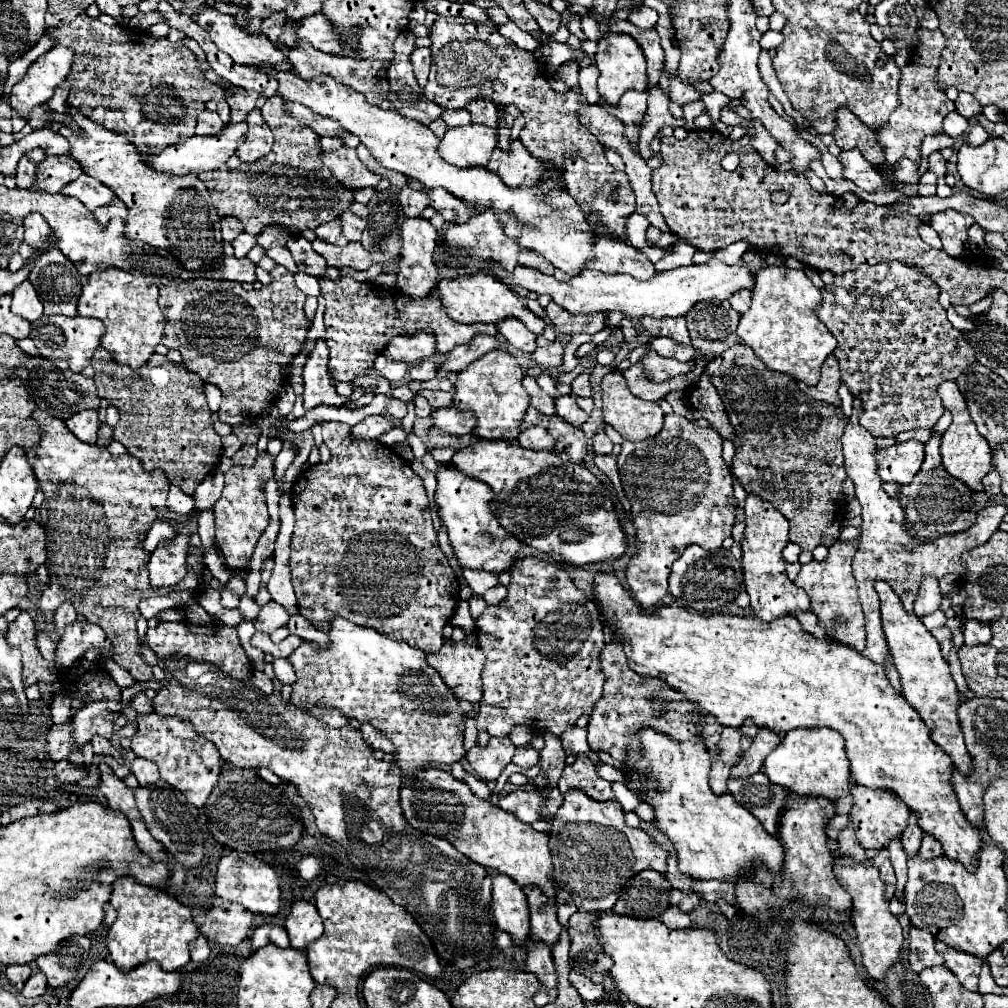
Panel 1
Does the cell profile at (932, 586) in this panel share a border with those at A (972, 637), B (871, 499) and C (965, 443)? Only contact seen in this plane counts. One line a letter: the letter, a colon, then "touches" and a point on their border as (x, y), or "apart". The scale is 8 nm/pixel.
A: apart
B: touches (918, 587)
C: apart

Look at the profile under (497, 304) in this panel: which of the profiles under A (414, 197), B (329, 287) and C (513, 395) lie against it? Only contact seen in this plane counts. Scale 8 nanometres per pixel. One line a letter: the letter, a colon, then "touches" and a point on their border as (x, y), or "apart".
A: apart
B: touches (455, 320)
C: apart

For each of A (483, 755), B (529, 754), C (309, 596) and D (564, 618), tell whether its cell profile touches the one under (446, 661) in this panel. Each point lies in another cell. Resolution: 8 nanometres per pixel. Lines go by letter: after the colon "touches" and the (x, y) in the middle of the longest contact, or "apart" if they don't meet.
A: apart
B: apart
C: touches (438, 651)
D: touches (480, 672)

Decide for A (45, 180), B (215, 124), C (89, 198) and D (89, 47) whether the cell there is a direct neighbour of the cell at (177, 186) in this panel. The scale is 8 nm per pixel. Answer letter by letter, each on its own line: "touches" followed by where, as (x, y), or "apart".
A: touches (76, 162)
B: apart
C: touches (100, 182)
D: touches (107, 128)

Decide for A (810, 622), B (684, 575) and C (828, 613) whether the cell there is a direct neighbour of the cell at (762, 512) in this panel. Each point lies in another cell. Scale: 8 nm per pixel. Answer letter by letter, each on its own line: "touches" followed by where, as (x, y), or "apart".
A: touches (800, 610)
B: touches (742, 574)
C: touches (804, 592)

